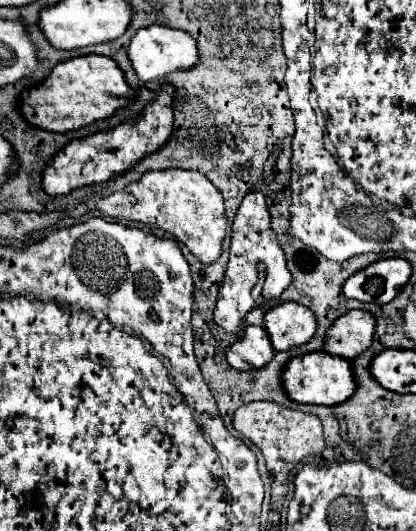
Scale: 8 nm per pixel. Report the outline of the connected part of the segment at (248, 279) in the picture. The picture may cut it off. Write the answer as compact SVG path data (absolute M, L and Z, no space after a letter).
M250 193L242 201L242 207L236 213L232 223L232 243L228 253L228 265L224 271L224 279L218 291L218 301L214 309L214 321L228 333L236 333L242 317L250 311L252 305L252 287L258 281L258 263L266 265L266 281L264 281L264 299L278 299L280 293L290 285L290 273L286 271L286 257L278 247L278 239L270 229L270 213L266 209L266 197L262 193Z

